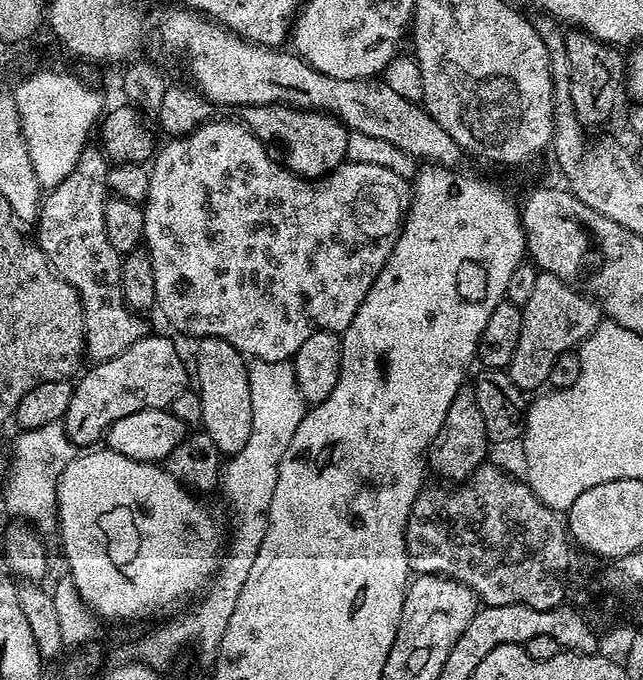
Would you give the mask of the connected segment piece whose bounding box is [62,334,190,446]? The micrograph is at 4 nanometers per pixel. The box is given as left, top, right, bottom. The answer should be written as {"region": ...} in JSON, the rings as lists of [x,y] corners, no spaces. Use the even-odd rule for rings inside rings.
{"region":[[[145,334],[138,342],[134,342],[122,354],[110,358],[101,364],[93,363],[92,369],[81,375],[75,381],[72,390],[70,410],[66,410],[62,421],[68,441],[77,446],[92,446],[96,439],[103,437],[108,428],[118,418],[126,418],[126,414],[138,414],[138,410],[150,410],[151,408],[167,409],[178,398],[178,394],[189,391],[190,368],[184,365],[180,352],[172,340],[164,336],[152,336]]]}

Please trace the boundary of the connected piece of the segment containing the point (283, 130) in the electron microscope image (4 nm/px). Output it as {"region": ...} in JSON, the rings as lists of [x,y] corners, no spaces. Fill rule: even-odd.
{"region":[[[267,104],[243,109],[243,123],[278,157],[284,167],[304,177],[319,180],[348,160],[346,142],[348,129],[337,116],[323,110],[289,108],[286,104]]]}

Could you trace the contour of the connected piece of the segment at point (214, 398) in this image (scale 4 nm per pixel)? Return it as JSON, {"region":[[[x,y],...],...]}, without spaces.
{"region":[[[209,336],[197,339],[194,388],[202,398],[202,431],[214,438],[214,446],[225,457],[236,456],[250,438],[254,410],[248,408],[248,364],[230,342]]]}

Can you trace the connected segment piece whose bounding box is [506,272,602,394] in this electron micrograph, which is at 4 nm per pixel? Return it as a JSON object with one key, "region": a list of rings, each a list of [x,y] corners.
{"region":[[[540,272],[530,302],[522,305],[522,334],[506,369],[514,386],[528,394],[543,389],[548,384],[550,370],[554,370],[554,362],[558,362],[563,352],[579,349],[581,342],[600,325],[601,319],[600,305],[592,297],[571,288],[554,274]]]}

